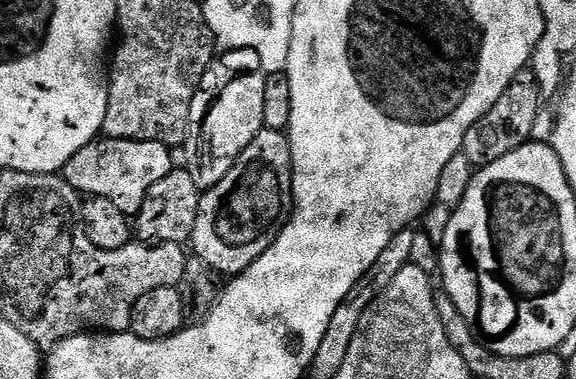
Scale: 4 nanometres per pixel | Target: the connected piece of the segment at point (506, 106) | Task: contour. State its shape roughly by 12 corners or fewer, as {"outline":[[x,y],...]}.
{"outline":[[521,69],[461,144],[480,167],[530,144],[543,90]]}

